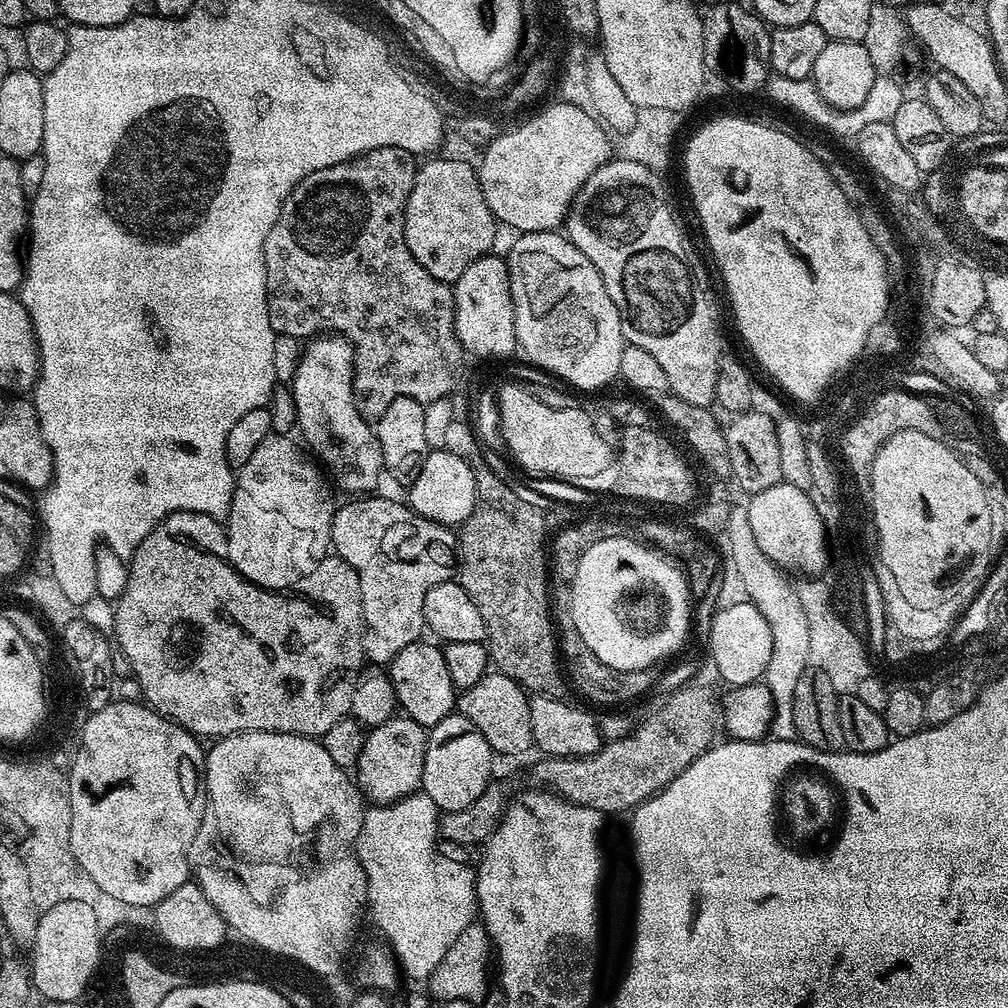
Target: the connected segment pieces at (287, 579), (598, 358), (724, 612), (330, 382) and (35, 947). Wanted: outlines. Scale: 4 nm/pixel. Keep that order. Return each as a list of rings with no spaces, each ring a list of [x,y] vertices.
[[[273,434],[258,444],[258,449],[254,450],[250,458],[239,467],[237,474],[234,478],[233,492],[231,498],[231,508],[226,517],[228,523],[228,530],[226,532],[226,550],[224,549],[226,558],[232,567],[244,577],[245,580],[250,581],[252,584],[258,585],[260,588],[265,588],[268,591],[283,591],[295,587],[295,585],[309,576],[318,566],[318,563],[329,555],[332,541],[332,518],[336,509],[335,502],[332,502],[332,491],[329,481],[325,478],[323,471],[298,448],[297,444],[286,436],[279,436]]]
[[[559,231],[525,232],[515,237],[512,249],[506,252],[510,288],[514,302],[514,330],[519,351],[524,351],[527,363],[551,372],[553,377],[565,380],[576,388],[600,388],[614,381],[620,374],[622,350],[626,346],[622,334],[622,322],[614,298],[606,294],[602,274],[568,241],[567,235]]]
[[[749,602],[728,604],[725,608],[723,605],[712,618],[706,647],[712,651],[712,664],[717,674],[728,686],[754,684],[763,677],[770,662],[770,626],[766,626],[766,618],[762,618],[760,611]]]
[[[321,334],[305,344],[308,345],[305,346],[304,353],[296,364],[296,373],[292,376],[292,408],[296,411],[296,424],[300,427],[305,442],[312,447],[311,455],[323,465],[336,488],[338,486],[344,492],[356,492],[352,494],[371,493],[375,489],[372,487],[379,482],[384,472],[384,459],[373,425],[362,418],[356,405],[356,391],[352,385],[356,353],[352,350],[352,343],[344,336]]]
[[[84,901],[58,902],[40,914],[36,941],[31,944],[31,987],[41,992],[44,1000],[79,1001],[81,989],[96,960],[97,938],[84,938]]]

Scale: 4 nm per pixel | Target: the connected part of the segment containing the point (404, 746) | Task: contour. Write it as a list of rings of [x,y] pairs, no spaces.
[[[397,714],[382,726],[371,729],[364,737],[362,754],[354,769],[354,779],[373,805],[393,804],[420,788],[422,766],[428,757],[428,732],[423,724]]]

